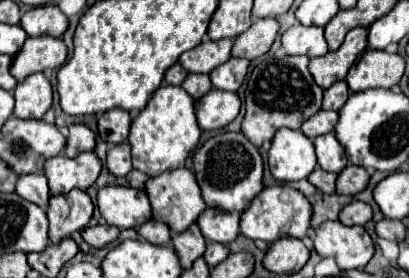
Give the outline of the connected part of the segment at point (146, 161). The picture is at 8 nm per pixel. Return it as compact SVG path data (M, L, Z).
M161 85L159 89L155 89L145 109L141 109L131 123L131 163L135 169L147 173L149 177L169 169L177 169L185 163L187 155L199 145L199 137L201 129L195 121L193 97L183 87Z

